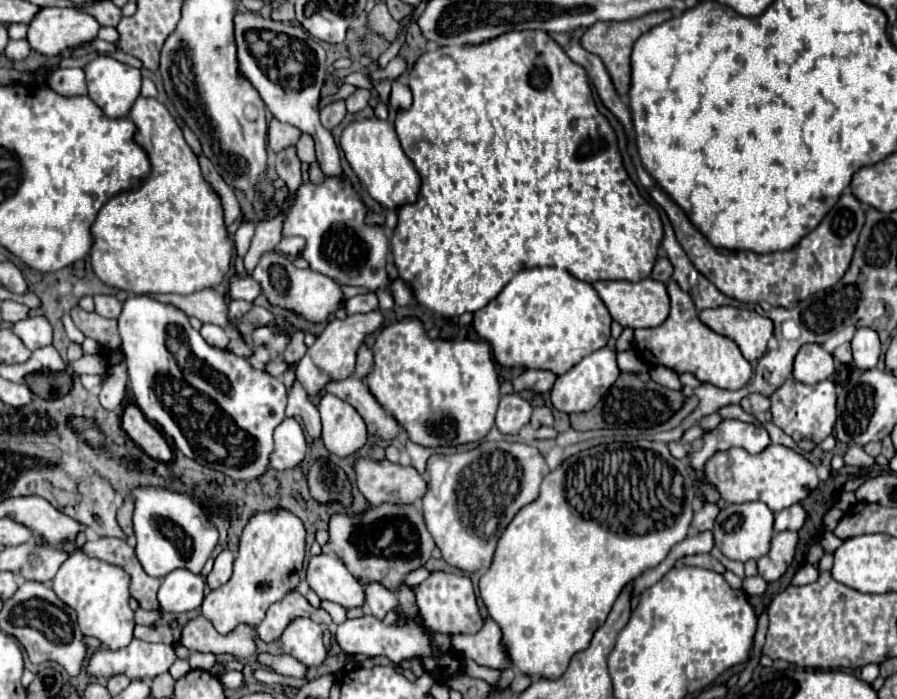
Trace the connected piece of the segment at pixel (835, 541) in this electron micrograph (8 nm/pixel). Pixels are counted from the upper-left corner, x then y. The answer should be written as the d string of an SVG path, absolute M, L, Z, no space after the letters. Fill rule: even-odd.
M826 532L822 537L821 545L825 552L834 553L835 550L842 545L843 540L839 539L836 536L833 536L832 532Z

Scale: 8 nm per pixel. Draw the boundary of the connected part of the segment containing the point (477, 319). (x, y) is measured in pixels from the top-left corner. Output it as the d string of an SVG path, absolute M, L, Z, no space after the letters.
M536 267L522 269L514 279L494 297L484 309L474 313L472 327L480 339L486 339L492 345L494 359L502 367L526 367L526 369L544 369L556 375L572 369L582 357L606 347L610 339L612 317L606 305L600 301L598 293L590 283L572 277L564 269L556 267Z

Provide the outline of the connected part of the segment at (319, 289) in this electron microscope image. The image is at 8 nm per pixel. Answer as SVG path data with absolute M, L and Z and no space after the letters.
M274 251L266 253L260 259L258 267L252 273L252 279L260 283L262 293L266 295L270 305L276 305L280 309L288 309L288 311L292 311L316 325L326 323L328 317L344 303L342 287L336 281L332 281L330 277L324 277L322 273L316 273L312 269L298 269Z

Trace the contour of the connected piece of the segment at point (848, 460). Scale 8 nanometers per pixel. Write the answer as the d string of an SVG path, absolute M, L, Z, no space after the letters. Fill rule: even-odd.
M850 445L844 453L844 463L852 467L864 467L870 469L874 465L874 457L870 457L860 445Z

